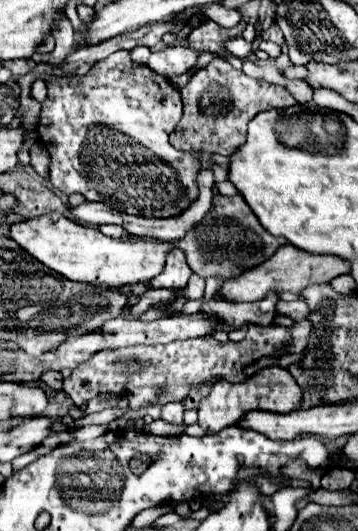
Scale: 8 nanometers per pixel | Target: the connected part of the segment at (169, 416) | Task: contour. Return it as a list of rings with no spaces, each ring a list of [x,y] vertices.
[[[174,402],[174,404],[164,404],[162,406],[162,412],[160,412],[160,418],[170,422],[170,424],[182,424],[182,414],[184,414],[184,406],[180,402]]]

